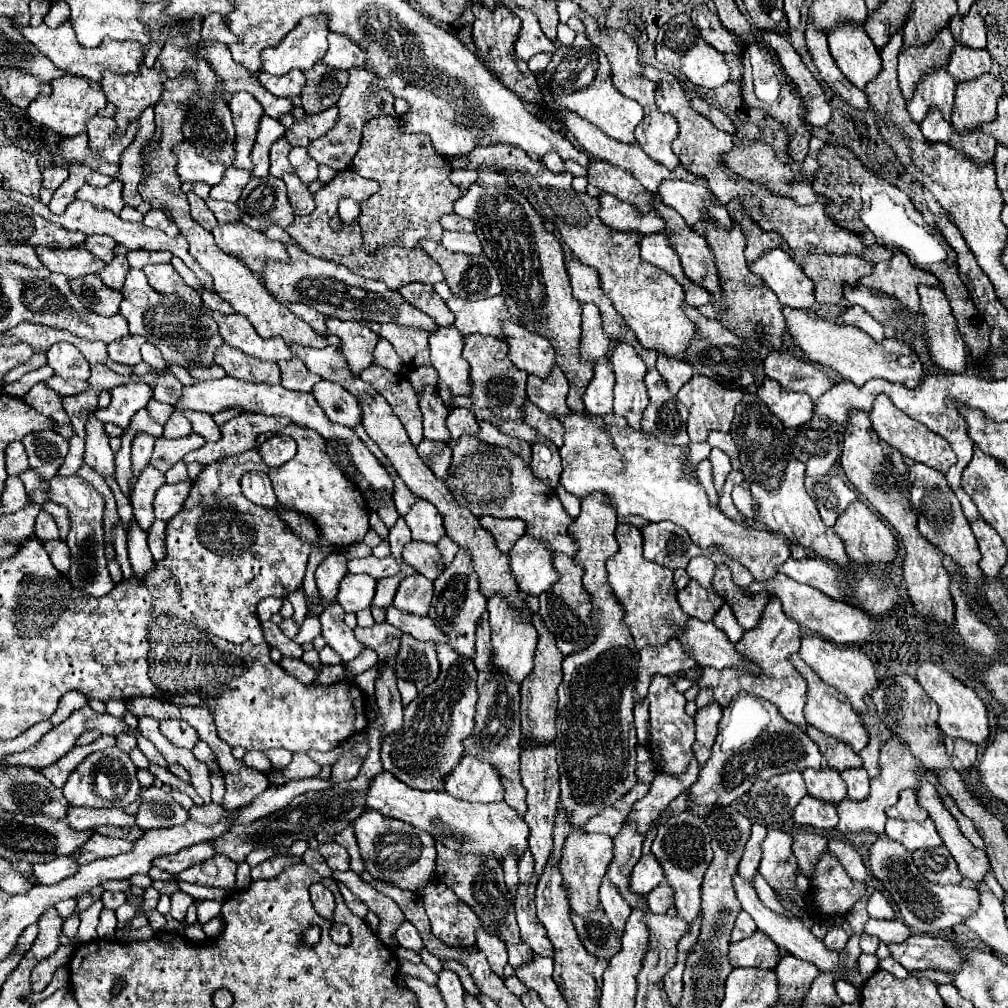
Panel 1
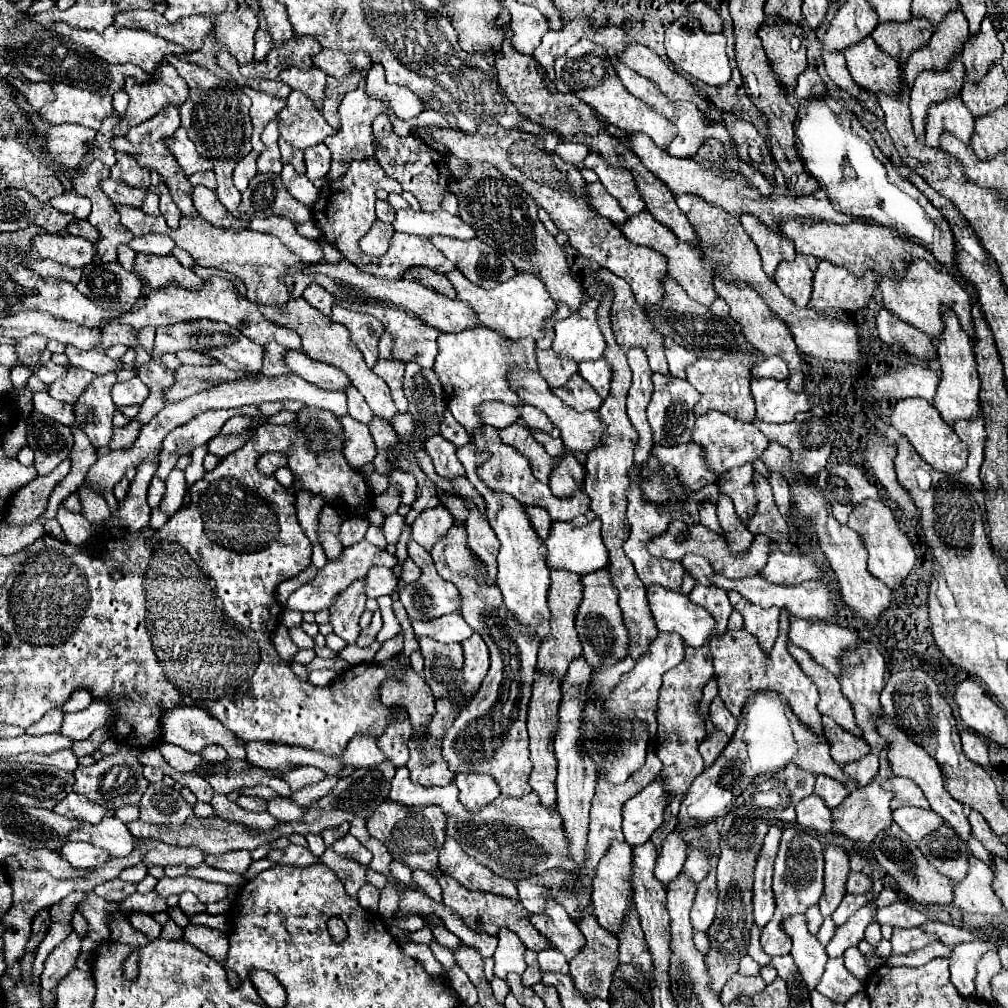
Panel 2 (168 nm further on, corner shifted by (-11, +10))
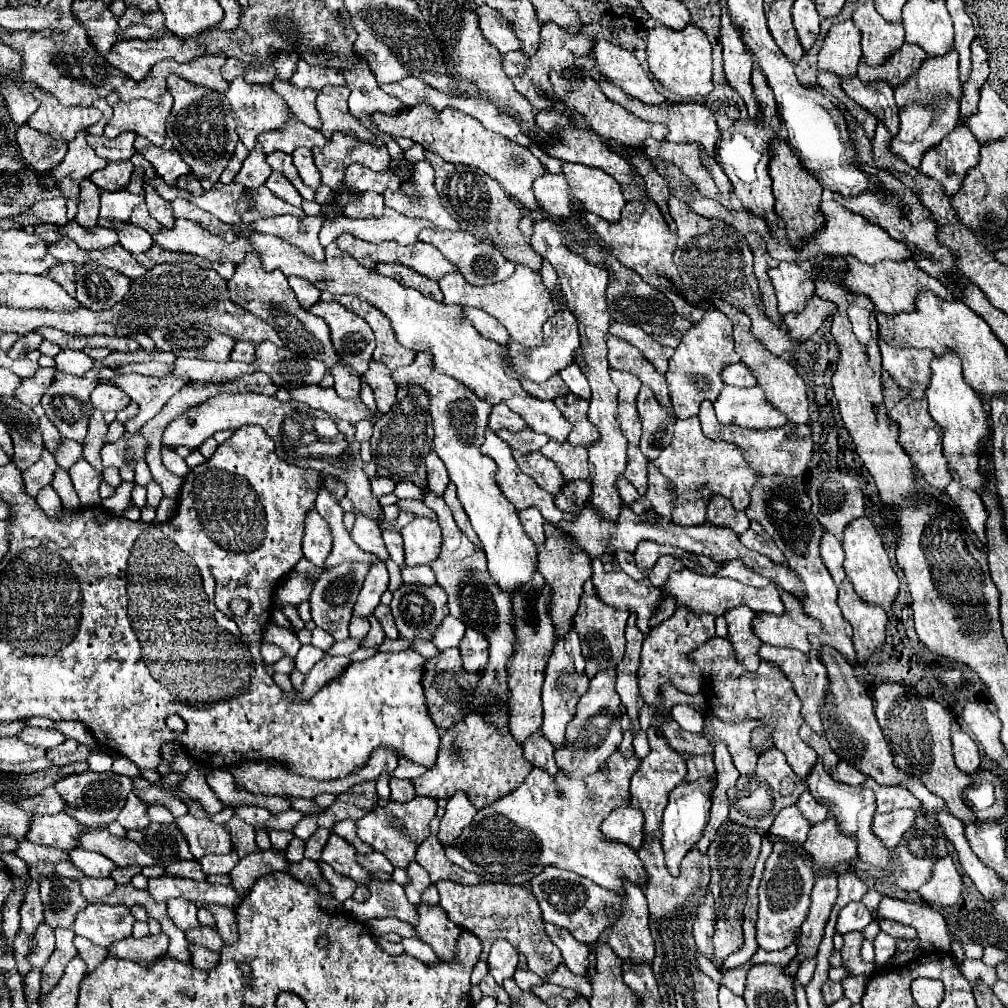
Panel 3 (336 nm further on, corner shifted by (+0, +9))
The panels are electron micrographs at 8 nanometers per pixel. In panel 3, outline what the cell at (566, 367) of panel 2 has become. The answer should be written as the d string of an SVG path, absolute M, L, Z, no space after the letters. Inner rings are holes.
M554 374L552 378L548 378L542 384L534 384L534 382L528 382L528 380L522 380L522 386L524 386L526 392L530 392L532 396L536 396L540 400L554 400L556 396L568 392L568 386L560 378L560 374Z

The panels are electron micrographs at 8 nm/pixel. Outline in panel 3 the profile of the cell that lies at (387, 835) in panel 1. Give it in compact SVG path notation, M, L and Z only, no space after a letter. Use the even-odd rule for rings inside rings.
M416 796L410 802L388 802L384 806L378 806L364 818L356 822L358 836L366 844L370 844L374 850L382 852L392 866L408 868L410 862L416 858L418 846L430 836L430 820L436 816L436 800L426 796Z

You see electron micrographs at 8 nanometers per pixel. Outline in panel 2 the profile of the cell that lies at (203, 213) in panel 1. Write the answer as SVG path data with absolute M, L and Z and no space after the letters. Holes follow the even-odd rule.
M197 185L193 189L193 207L197 209L197 213L209 221L211 225L219 225L219 227L227 227L227 229L243 229L247 227L247 223L243 225L243 221L235 219L231 213L227 213L227 209L221 205L221 201L217 199L215 191Z

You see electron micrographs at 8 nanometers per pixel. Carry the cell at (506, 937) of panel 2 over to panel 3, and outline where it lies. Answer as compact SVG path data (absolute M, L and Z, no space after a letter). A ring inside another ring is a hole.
M504 938L496 940L488 954L488 968L494 980L502 984L504 978L512 978L516 966L518 966L518 950L512 948L512 944Z

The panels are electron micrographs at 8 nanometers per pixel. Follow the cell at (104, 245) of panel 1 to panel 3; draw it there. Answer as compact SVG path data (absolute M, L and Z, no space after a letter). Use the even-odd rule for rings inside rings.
M38 224L34 230L36 230L36 234L38 234L44 242L48 242L48 244L56 242L58 238L62 238L60 228L58 228L58 226L54 226L54 224Z

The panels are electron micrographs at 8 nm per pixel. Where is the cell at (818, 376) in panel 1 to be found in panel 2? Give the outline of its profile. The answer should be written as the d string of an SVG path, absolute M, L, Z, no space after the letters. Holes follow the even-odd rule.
M767 357L761 363L757 363L751 369L751 379L763 379L763 377L773 377L773 379L785 379L787 377L787 363L781 357Z

